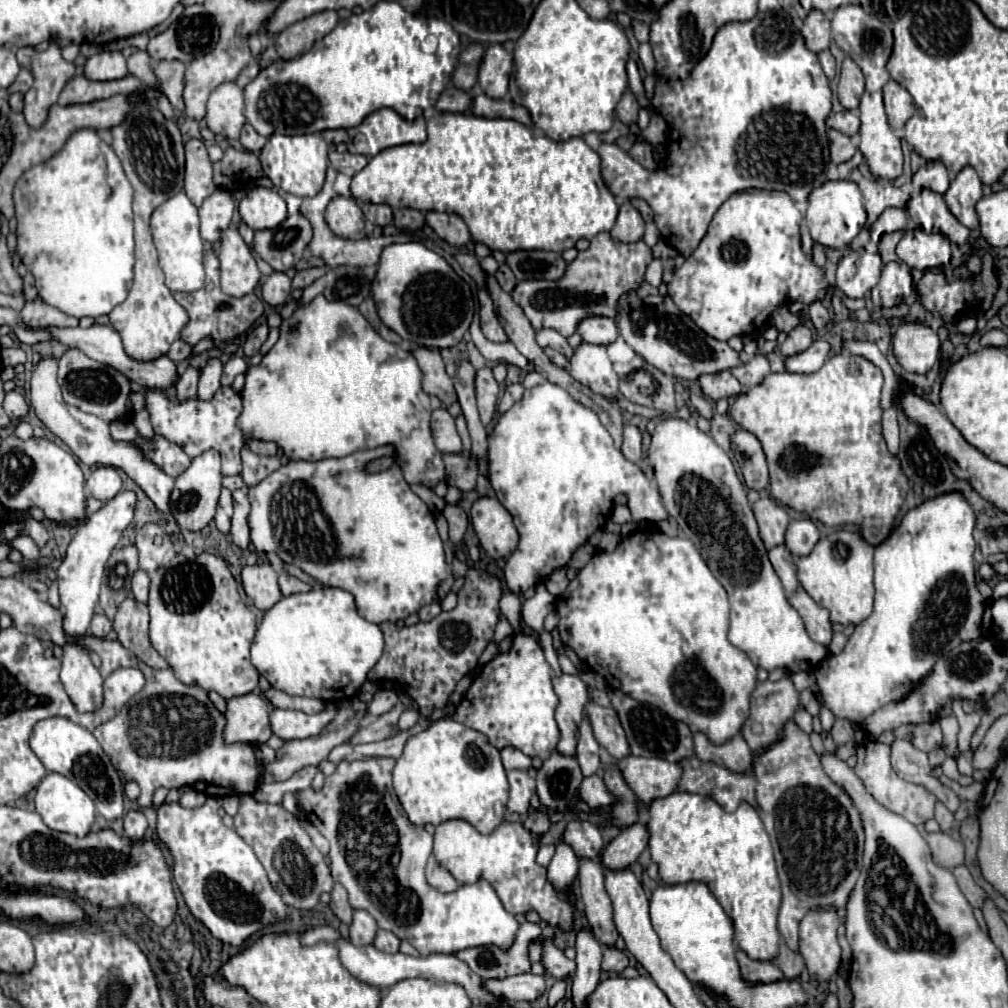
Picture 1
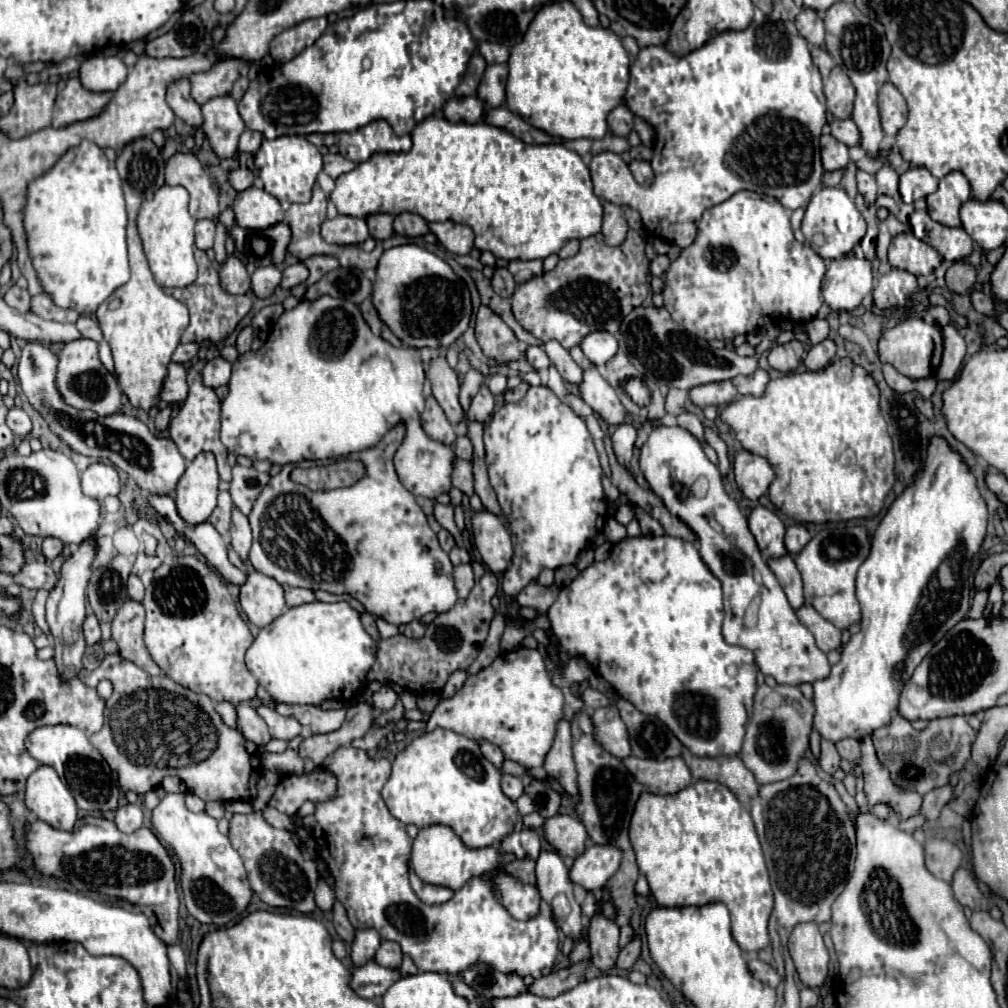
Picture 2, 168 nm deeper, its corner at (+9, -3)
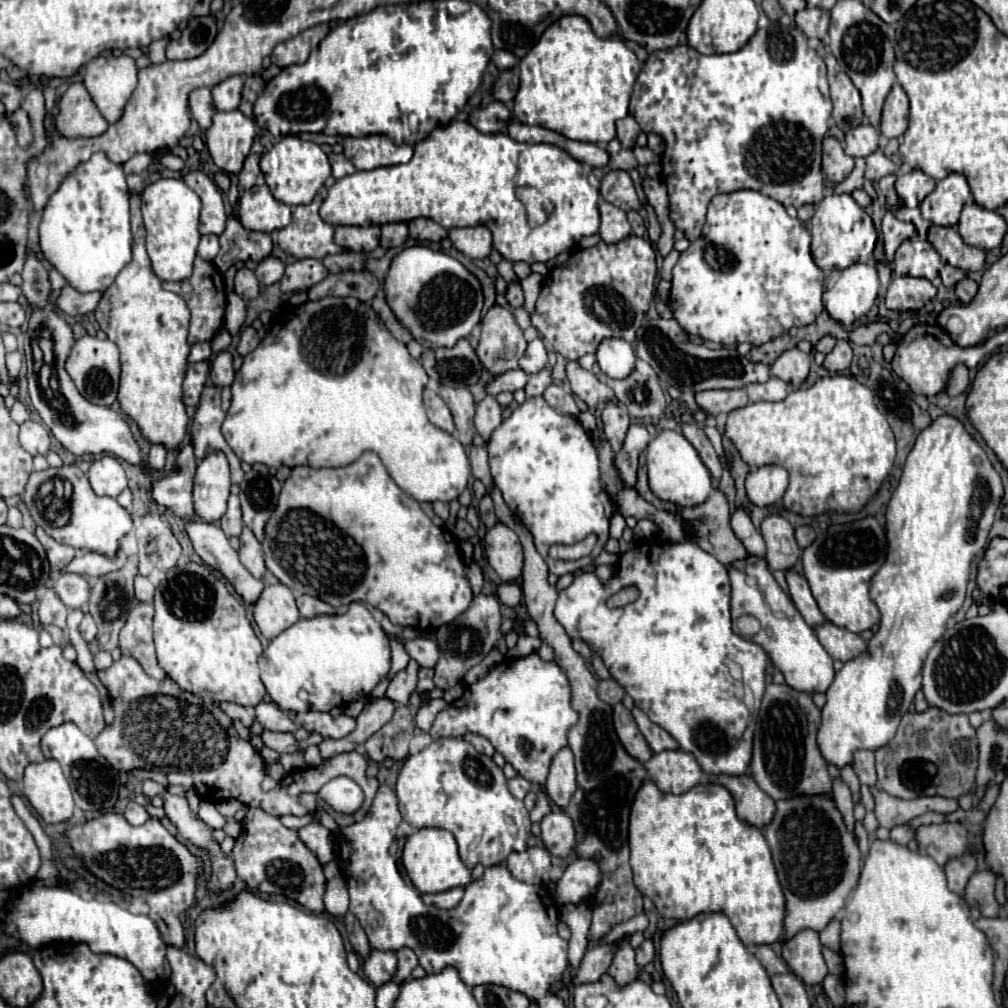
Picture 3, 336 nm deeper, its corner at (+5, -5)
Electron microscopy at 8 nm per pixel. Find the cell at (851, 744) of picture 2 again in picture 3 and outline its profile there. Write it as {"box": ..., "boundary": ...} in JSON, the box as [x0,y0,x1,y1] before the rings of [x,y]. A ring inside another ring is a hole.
{"box":[852,749,876,787],"boundary":[[[868,749],[854,751],[854,761],[852,767],[860,779],[860,783],[874,787],[876,785],[876,769],[874,769],[874,753]]]}

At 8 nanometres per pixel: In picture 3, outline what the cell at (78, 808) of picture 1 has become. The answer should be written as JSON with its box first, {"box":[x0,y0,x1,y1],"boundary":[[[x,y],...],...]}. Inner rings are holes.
{"box":[24,759,74,823],"boundary":[[[56,759],[26,767],[24,795],[44,823],[64,823],[74,815],[72,789]]]}

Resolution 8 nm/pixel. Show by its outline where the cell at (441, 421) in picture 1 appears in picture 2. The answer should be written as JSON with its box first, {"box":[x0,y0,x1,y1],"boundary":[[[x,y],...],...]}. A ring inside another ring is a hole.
{"box":[422,397,456,445],"boundary":[[[434,397],[426,399],[426,409],[422,413],[422,427],[428,433],[428,437],[432,437],[436,441],[442,441],[446,445],[452,445],[456,441],[454,427],[446,419],[442,407],[438,405],[438,401]]]}

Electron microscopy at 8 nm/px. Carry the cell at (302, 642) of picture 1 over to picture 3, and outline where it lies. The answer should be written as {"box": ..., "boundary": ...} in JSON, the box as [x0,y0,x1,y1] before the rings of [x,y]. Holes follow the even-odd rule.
{"box":[258,603,390,711],"boundary":[[[350,603],[342,615],[300,619],[268,643],[258,659],[262,683],[284,711],[330,711],[352,701],[368,701],[370,691],[390,671],[388,635],[370,609]]]}

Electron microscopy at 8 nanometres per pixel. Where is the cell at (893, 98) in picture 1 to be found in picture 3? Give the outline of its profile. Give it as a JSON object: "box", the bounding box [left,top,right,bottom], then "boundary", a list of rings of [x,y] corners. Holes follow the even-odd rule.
{"box":[880,83,908,139],"boundary":[[[894,83],[892,91],[886,97],[884,103],[884,111],[882,111],[882,123],[880,123],[880,131],[890,139],[890,137],[900,137],[904,135],[906,127],[908,127],[908,95],[904,93],[904,89]]]}

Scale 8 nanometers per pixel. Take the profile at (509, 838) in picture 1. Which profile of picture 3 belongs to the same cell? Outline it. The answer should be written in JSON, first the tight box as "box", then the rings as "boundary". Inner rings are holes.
{"box":[402,829,472,893],"boundary":[[[420,829],[412,833],[404,845],[402,863],[420,893],[440,893],[460,885],[466,887],[472,881],[472,869],[468,869],[460,859],[456,839],[446,829]]]}

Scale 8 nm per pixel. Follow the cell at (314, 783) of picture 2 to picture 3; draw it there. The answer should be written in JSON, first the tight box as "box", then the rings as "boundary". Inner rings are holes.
{"box":[96,657,378,825],"boundary":[[[120,657],[114,661],[106,671],[96,673],[98,681],[108,689],[110,703],[114,709],[114,723],[108,725],[96,739],[96,749],[100,755],[108,759],[108,763],[116,771],[132,771],[132,769],[160,769],[168,771],[176,767],[182,773],[190,773],[193,777],[193,787],[200,797],[214,802],[226,801],[226,799],[238,799],[246,803],[248,807],[260,807],[266,813],[274,817],[282,815],[306,815],[306,807],[300,803],[302,793],[318,793],[322,785],[328,781],[344,775],[358,783],[358,787],[364,791],[364,803],[358,809],[356,815],[344,815],[336,813],[326,801],[318,799],[318,805],[322,805],[336,823],[350,825],[360,821],[368,807],[372,805],[374,793],[378,791],[378,779],[366,775],[366,757],[348,751],[334,755],[332,759],[324,761],[318,767],[308,767],[300,771],[292,771],[292,775],[286,775],[278,787],[264,793],[262,791],[262,779],[264,779],[264,763],[260,753],[250,745],[250,741],[242,739],[234,725],[226,725],[224,713],[216,707],[206,707],[204,701],[184,689],[180,689],[170,677],[164,681],[156,681],[150,675],[144,673],[140,663],[132,657]]]}

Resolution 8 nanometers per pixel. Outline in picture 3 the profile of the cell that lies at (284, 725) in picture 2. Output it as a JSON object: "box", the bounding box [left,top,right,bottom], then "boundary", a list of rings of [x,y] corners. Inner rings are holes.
{"box":[256,703,298,733],"boundary":[[[260,703],[260,705],[256,705],[256,721],[268,731],[294,733],[298,729],[296,723],[276,703]]]}

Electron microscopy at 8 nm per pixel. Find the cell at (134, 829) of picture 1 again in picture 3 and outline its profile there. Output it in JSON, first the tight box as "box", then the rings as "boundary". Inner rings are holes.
{"box":[124,801,150,825],"boundary":[[[134,801],[128,803],[128,807],[126,807],[126,811],[124,811],[124,817],[126,817],[128,823],[132,823],[132,825],[142,825],[142,823],[146,823],[146,821],[150,819],[148,813],[146,813],[146,809],[140,807],[140,805],[134,803]]]}

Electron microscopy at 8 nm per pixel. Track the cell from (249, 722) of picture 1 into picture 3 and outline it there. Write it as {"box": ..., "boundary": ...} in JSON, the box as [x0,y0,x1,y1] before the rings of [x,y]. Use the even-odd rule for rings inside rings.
{"box":[262,729,298,753],"boundary":[[[264,729],[262,731],[262,741],[264,741],[266,747],[270,747],[278,753],[294,753],[298,749],[292,733],[274,733],[274,731]]]}

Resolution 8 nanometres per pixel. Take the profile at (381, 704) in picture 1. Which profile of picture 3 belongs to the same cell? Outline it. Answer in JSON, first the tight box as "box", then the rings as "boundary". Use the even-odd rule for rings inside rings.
{"box":[386,661,418,705],"boundary":[[[410,661],[404,671],[400,671],[400,673],[394,675],[394,679],[388,685],[386,697],[390,701],[394,701],[394,703],[406,705],[410,693],[416,689],[416,679],[418,679],[418,663]]]}

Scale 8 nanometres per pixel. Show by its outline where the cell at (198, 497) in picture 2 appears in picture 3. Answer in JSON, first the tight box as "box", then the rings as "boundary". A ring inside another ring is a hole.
{"box":[194,451,230,521],"boundary":[[[214,451],[198,463],[194,475],[194,511],[202,521],[218,521],[230,495],[230,471],[222,451]]]}

